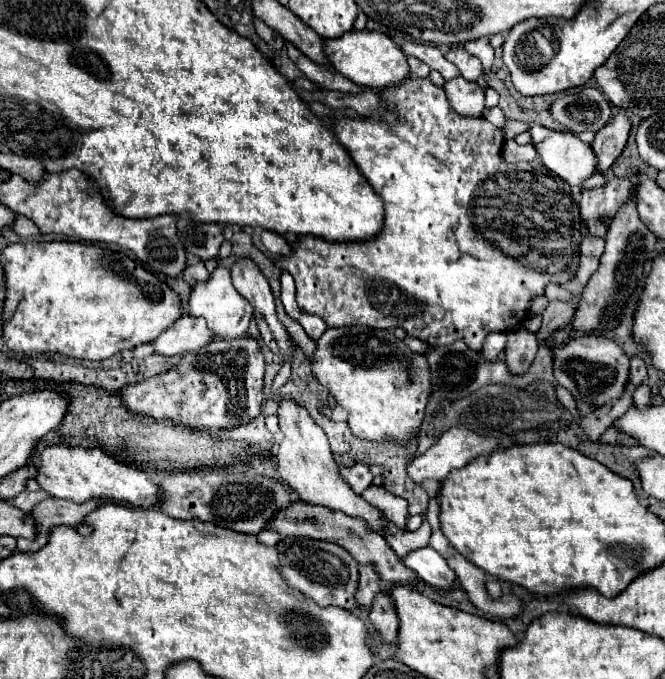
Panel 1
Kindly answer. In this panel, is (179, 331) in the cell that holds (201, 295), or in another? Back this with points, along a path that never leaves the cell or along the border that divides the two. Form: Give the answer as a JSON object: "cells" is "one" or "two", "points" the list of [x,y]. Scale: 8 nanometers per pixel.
{"cells":"two","points":[[187,313],[190,316],[201,317],[201,319],[204,319],[205,323],[207,323],[208,325],[209,331],[213,332],[214,338]]}

